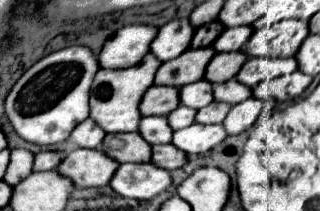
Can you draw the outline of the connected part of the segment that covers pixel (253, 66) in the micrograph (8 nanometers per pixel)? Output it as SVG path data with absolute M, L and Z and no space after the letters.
M247 58L241 72L235 76L241 84L249 88L257 86L263 80L273 80L283 74L291 74L297 70L297 62L293 58Z

